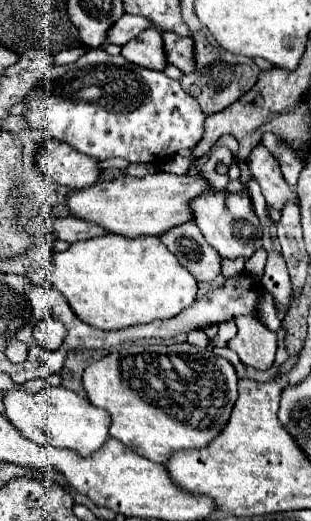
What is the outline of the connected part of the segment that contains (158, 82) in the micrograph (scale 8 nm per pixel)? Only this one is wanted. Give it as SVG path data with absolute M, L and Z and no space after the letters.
M101 48L87 50L73 64L51 66L47 74L39 80L39 84L23 96L23 102L27 104L25 120L29 128L43 128L49 134L49 138L67 142L75 150L97 160L119 156L129 162L163 164L179 150L193 148L203 136L205 114L195 102L195 98L183 92L177 80L167 78L159 70L131 64L121 54L111 56Z

